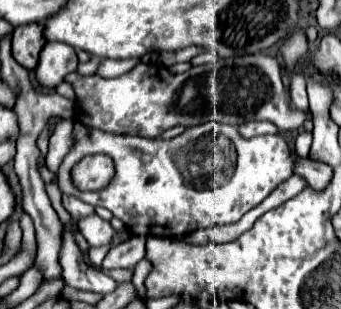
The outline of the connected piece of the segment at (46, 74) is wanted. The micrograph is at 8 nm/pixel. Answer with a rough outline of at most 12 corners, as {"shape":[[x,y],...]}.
{"shape":[[48,41],[40,53],[36,79],[56,87],[76,71],[70,45]]}

